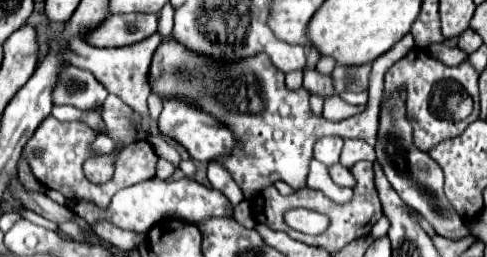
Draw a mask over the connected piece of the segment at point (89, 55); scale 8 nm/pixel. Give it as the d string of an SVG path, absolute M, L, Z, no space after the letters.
M155 33L155 37L149 37L147 41L141 41L139 45L129 45L123 49L99 49L93 45L75 45L75 67L79 69L89 69L105 87L109 93L119 95L131 109L139 111L143 117L143 129L149 135L149 111L147 111L147 97L151 93L149 85L149 67L155 49L161 43L161 35Z

